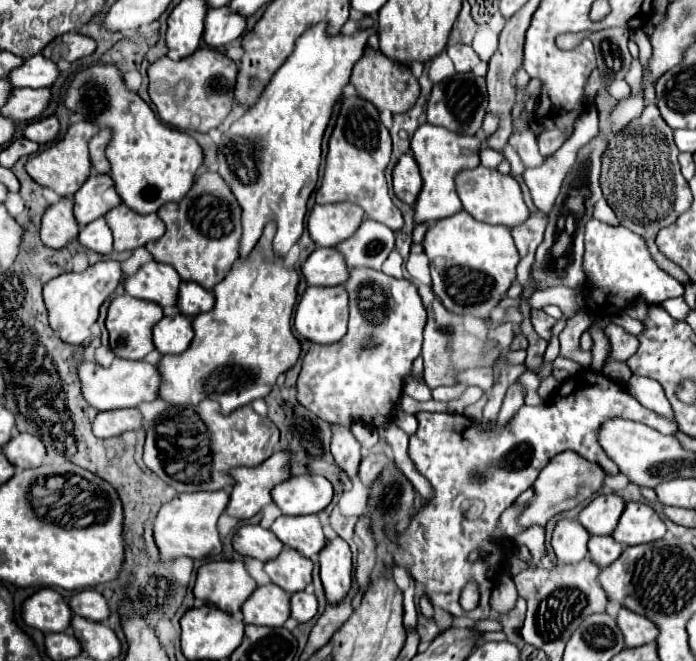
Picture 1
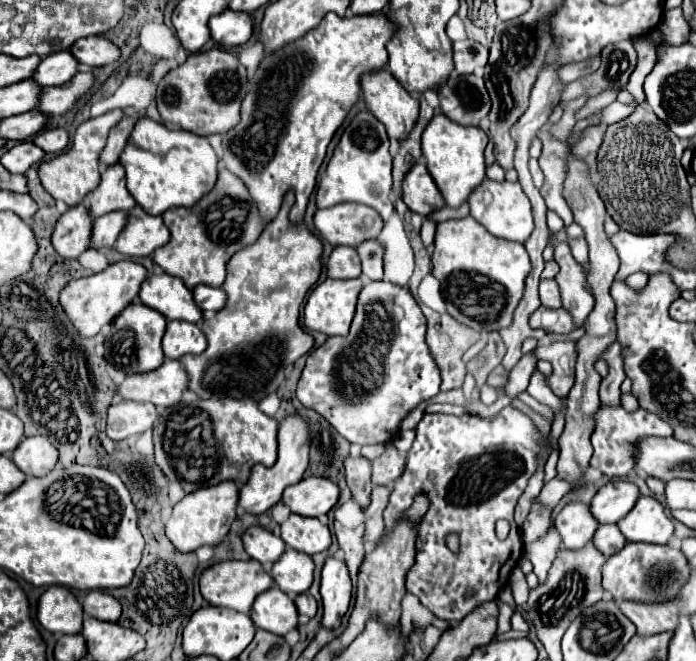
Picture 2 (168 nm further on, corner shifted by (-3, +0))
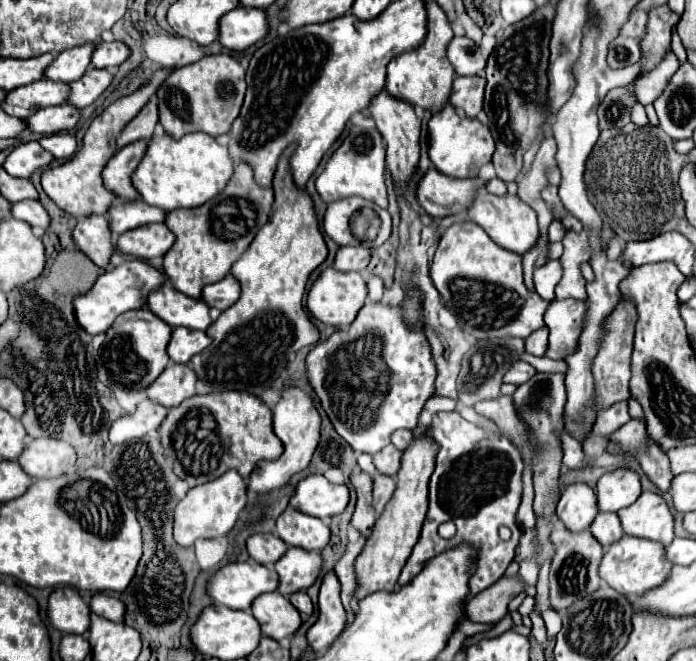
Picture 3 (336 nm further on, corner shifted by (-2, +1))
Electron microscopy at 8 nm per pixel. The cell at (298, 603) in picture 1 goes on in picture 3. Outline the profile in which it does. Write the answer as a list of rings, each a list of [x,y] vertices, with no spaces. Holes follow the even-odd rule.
[[[295,592],[289,600],[291,600],[291,604],[293,604],[301,614],[307,614],[307,616],[309,616],[309,614],[313,612],[313,604],[311,604],[307,592]]]

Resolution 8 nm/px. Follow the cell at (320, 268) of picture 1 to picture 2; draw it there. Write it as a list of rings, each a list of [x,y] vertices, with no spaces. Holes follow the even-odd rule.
[[[334,247],[328,263],[326,273],[330,279],[354,279],[360,277],[360,259],[354,247]]]

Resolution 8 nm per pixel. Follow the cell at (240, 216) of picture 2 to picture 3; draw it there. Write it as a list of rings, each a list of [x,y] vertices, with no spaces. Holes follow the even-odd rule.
[[[239,162],[227,188],[213,200],[199,208],[169,212],[165,224],[175,234],[175,244],[165,254],[163,270],[171,284],[191,298],[201,298],[203,286],[225,278],[233,262],[249,248],[257,230],[269,220],[271,204],[273,190],[257,186],[253,168],[247,162]]]

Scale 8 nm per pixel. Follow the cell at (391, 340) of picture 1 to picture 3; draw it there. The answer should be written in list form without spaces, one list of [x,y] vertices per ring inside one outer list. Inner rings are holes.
[[[367,302],[347,330],[333,332],[325,342],[317,344],[307,354],[307,374],[323,410],[331,418],[337,434],[349,442],[355,452],[377,454],[391,440],[389,436],[399,428],[413,430],[417,418],[431,398],[435,388],[437,368],[431,360],[431,348],[421,330],[409,330],[401,318],[399,306],[385,306]]]

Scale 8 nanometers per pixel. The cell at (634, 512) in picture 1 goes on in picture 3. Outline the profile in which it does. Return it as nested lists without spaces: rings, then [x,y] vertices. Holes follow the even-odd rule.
[[[643,492],[631,506],[617,512],[623,524],[625,534],[639,536],[647,540],[661,542],[669,546],[675,538],[673,524],[675,518],[667,506],[667,502],[655,492]]]

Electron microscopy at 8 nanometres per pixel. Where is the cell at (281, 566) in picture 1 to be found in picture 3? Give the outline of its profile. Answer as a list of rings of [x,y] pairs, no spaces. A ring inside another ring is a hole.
[[[289,548],[277,562],[275,570],[279,574],[279,592],[293,594],[307,590],[321,572],[323,558],[319,552],[307,552],[301,548]]]

